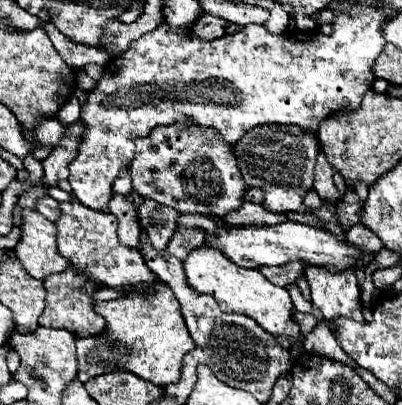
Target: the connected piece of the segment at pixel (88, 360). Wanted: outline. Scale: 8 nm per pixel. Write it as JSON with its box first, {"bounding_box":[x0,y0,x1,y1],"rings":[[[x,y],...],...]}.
{"bounding_box":[77,283,195,387],"rings":[[[165,283],[155,287],[155,295],[123,295],[115,301],[95,303],[93,309],[105,319],[105,329],[95,337],[77,337],[77,375],[81,383],[113,371],[129,371],[159,387],[179,381],[183,355],[193,351],[195,343],[187,335],[177,299]]]}

